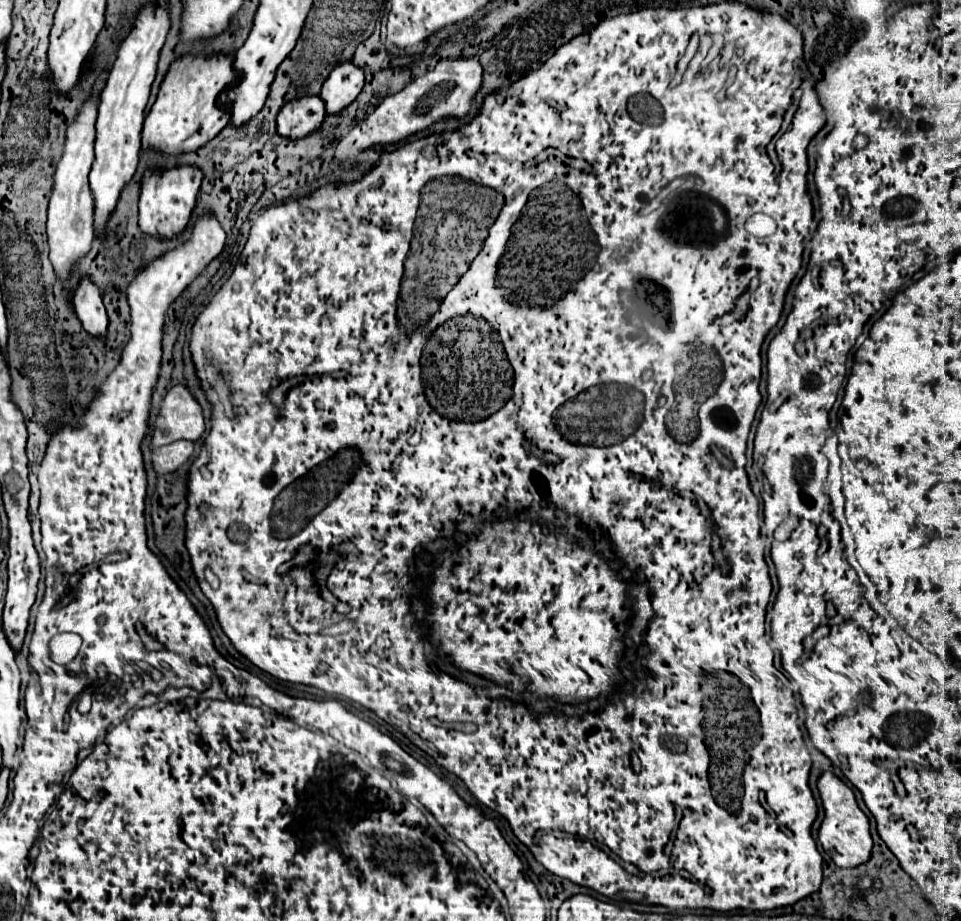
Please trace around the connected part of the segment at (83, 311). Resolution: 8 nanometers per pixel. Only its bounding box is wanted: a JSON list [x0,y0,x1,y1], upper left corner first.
[72,280,108,338]

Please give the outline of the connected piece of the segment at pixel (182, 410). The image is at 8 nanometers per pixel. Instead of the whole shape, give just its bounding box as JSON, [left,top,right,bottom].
[152,384,206,448]

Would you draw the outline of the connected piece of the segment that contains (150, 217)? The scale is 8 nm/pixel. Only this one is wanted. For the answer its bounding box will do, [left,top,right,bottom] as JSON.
[140,166,202,238]

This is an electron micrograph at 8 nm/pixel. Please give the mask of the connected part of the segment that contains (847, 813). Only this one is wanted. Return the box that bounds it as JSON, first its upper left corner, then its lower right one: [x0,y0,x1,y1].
[818,772,872,868]

